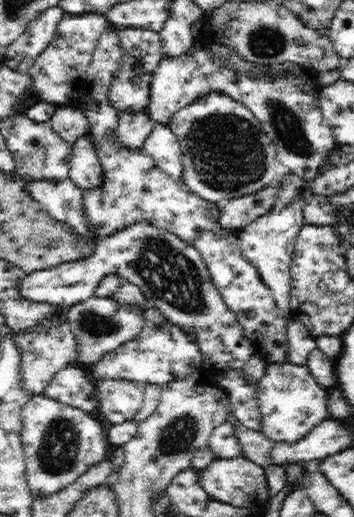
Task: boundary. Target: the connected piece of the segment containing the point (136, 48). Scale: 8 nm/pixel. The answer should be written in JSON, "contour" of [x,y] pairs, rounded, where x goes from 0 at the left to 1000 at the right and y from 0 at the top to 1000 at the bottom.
{"contour":[[[333,54],[342,108],[325,153],[311,153],[308,199],[333,219],[415,219],[427,201],[427,161],[458,112],[458,79],[441,60],[410,54]]]}

